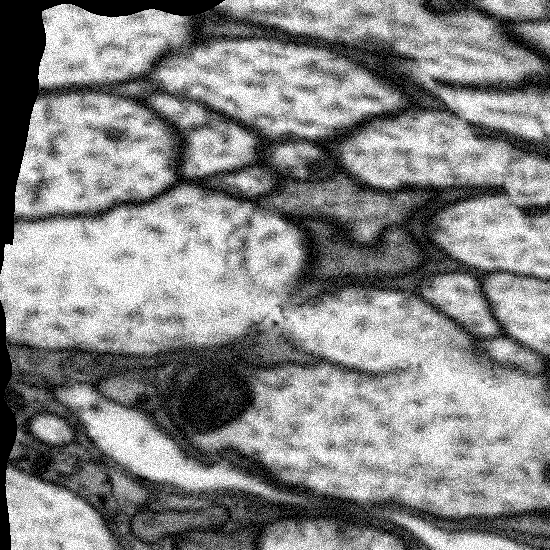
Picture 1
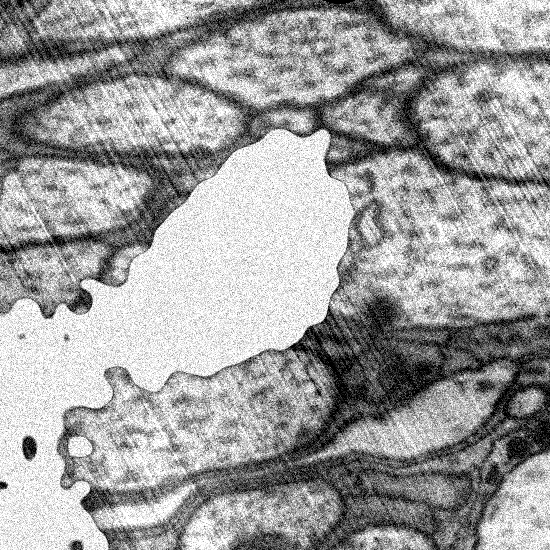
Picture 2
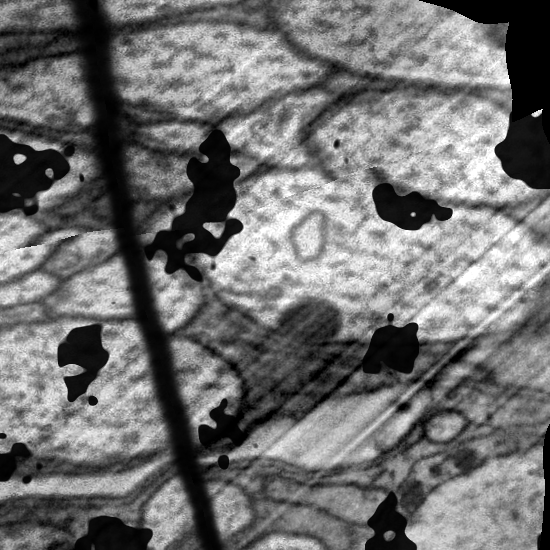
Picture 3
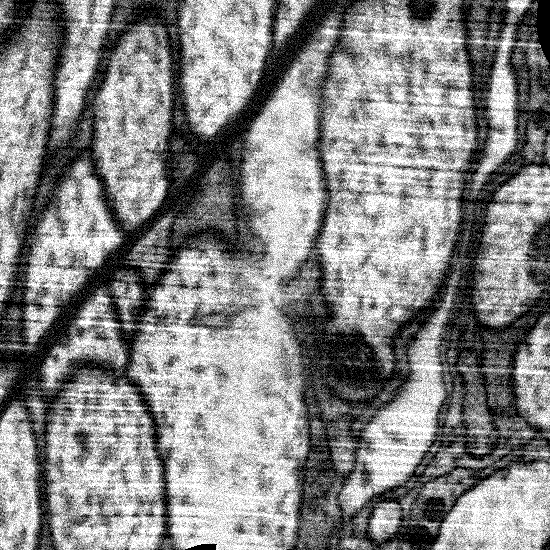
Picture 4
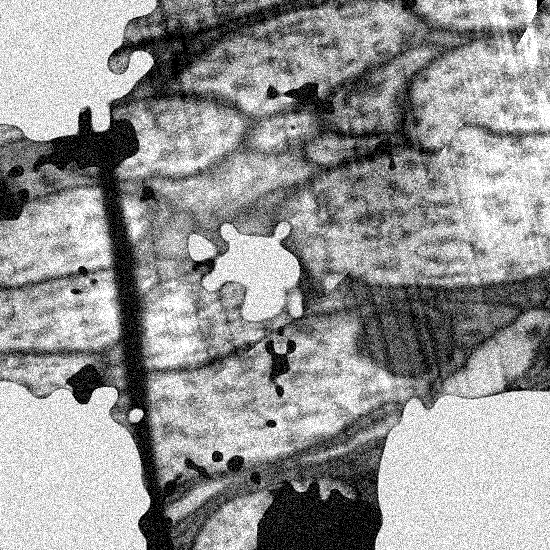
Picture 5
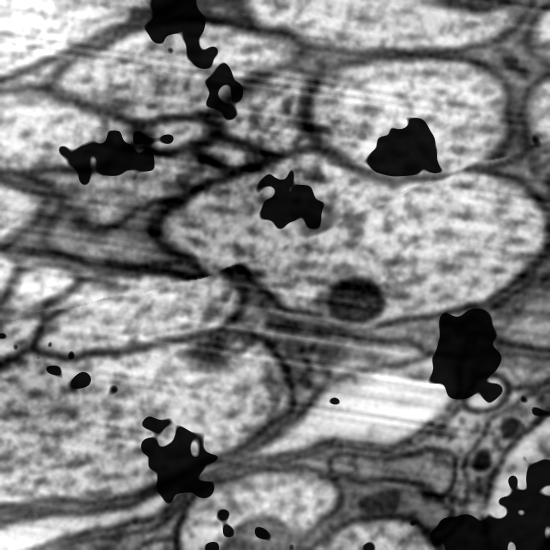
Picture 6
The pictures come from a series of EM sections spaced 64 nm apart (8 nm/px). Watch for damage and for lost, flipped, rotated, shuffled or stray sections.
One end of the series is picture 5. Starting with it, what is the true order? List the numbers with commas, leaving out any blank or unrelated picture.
5, 1, 4, 2, 3, 6

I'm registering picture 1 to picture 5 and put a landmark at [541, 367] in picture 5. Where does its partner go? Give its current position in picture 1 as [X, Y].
[74, 441]

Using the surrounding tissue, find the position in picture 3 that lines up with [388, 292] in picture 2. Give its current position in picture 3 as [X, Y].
[321, 302]

